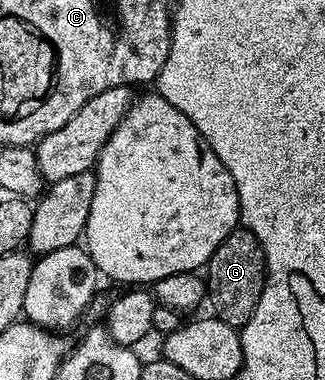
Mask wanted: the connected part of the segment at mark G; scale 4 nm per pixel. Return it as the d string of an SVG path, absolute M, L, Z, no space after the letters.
M237 226L214 250L206 265L206 300L212 308L211 315L218 317L226 326L234 329L243 328L262 298L264 277L268 270L268 259L264 256L264 247L258 238L246 226Z

